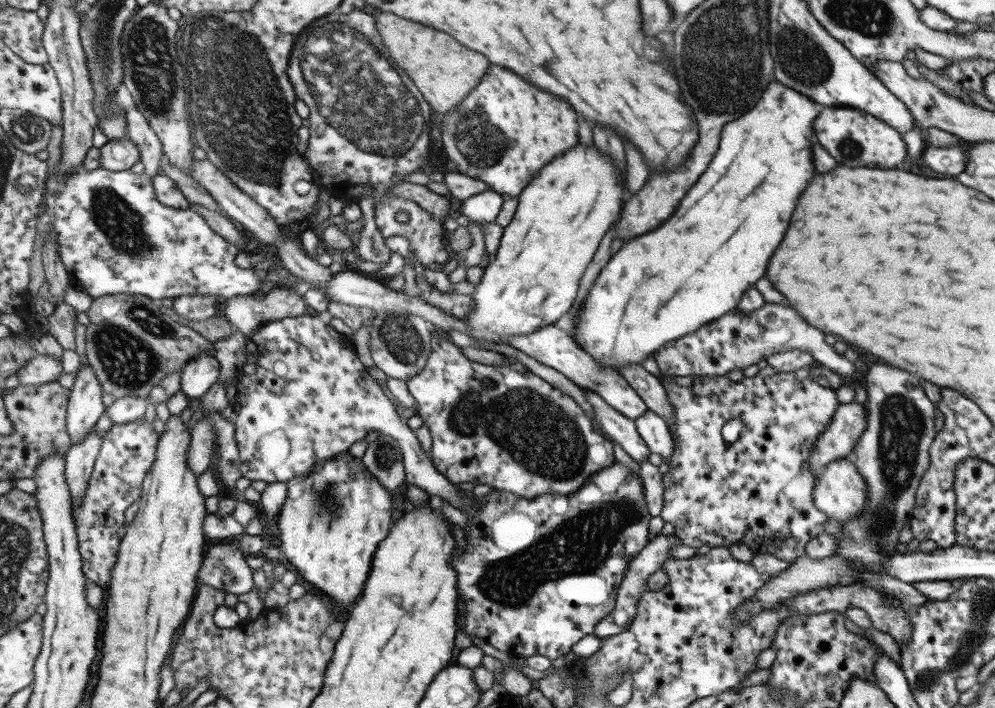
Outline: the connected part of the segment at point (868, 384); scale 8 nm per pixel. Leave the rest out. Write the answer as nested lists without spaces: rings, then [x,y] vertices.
[[[867,364],[867,371],[860,374],[858,385],[867,392],[866,425],[864,431],[859,435],[851,452],[850,459],[855,465],[859,476],[865,481],[868,492],[864,509],[844,522],[839,522],[842,526],[833,536],[836,538],[836,550],[831,557],[843,557],[848,565],[856,572],[853,585],[873,588],[882,595],[898,599],[903,608],[919,606],[927,602],[923,594],[919,594],[913,586],[899,580],[899,578],[887,575],[880,562],[882,558],[891,556],[898,543],[899,530],[905,521],[909,520],[910,510],[914,505],[915,489],[920,481],[920,476],[928,467],[928,446],[936,435],[933,431],[933,403],[926,397],[920,379],[913,374],[909,374],[891,366],[881,366],[881,364]]]

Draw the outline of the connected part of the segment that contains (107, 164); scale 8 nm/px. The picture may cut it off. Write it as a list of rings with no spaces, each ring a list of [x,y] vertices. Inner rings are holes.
[[[129,139],[110,140],[100,148],[100,167],[109,171],[130,170],[141,160],[137,143]]]

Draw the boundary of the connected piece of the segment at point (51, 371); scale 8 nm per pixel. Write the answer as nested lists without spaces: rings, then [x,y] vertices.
[[[43,355],[20,367],[17,374],[22,386],[41,385],[57,380],[63,374],[63,366],[60,358]]]

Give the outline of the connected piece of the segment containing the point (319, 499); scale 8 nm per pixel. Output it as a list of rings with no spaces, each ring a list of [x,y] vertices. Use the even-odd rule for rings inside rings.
[[[349,451],[287,483],[288,495],[277,520],[285,561],[346,614],[361,600],[374,566],[374,554],[390,535],[392,491],[382,485],[362,458]]]

